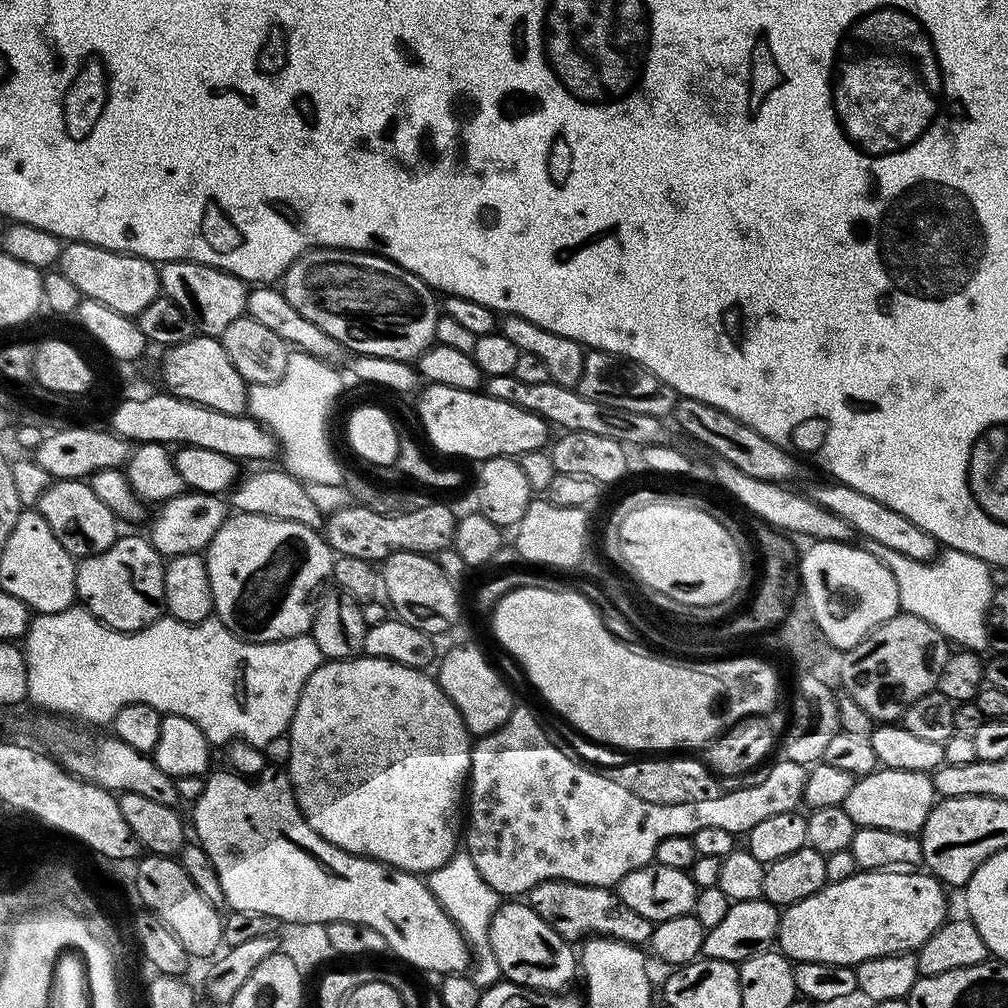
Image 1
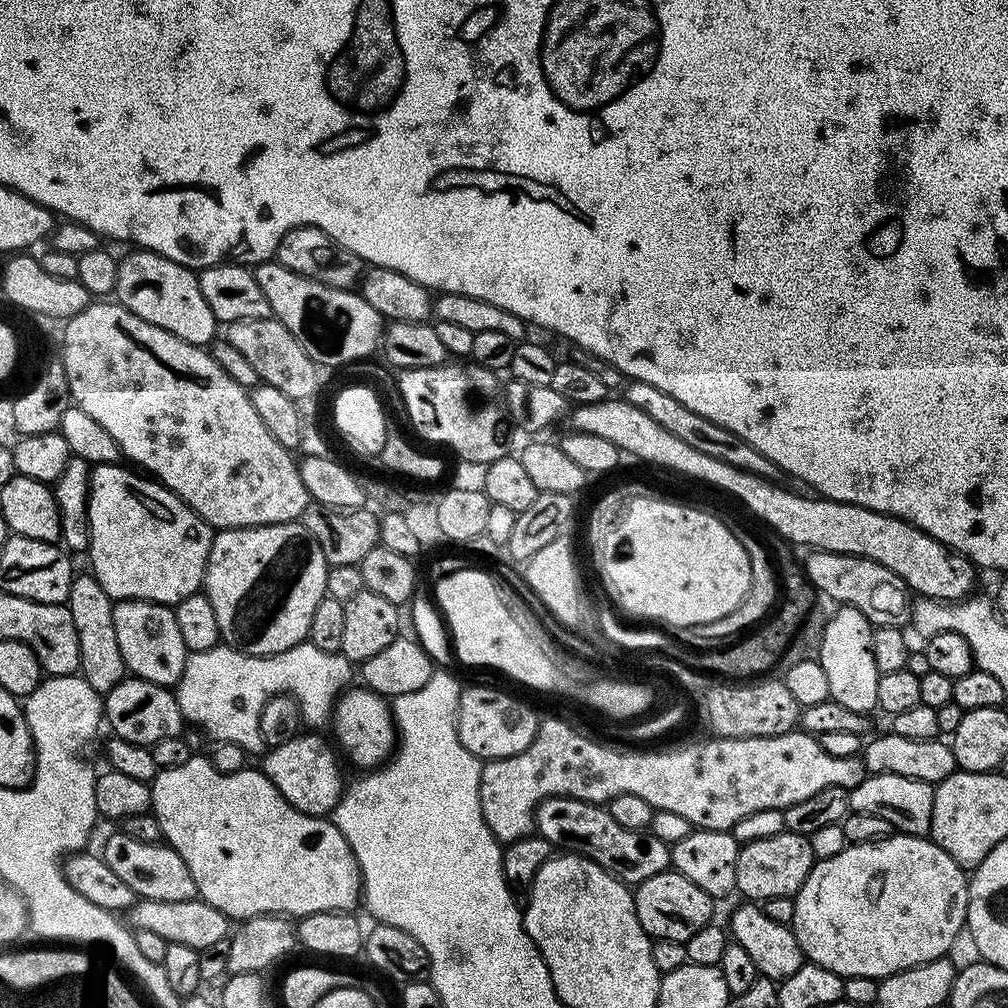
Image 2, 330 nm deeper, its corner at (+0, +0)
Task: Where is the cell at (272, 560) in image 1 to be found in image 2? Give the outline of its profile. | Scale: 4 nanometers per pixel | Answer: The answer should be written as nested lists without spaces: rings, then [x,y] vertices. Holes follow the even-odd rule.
[[[300,522],[217,531],[202,588],[218,617],[221,641],[248,656],[273,656],[305,643],[310,618],[326,595],[329,567],[322,546]]]

